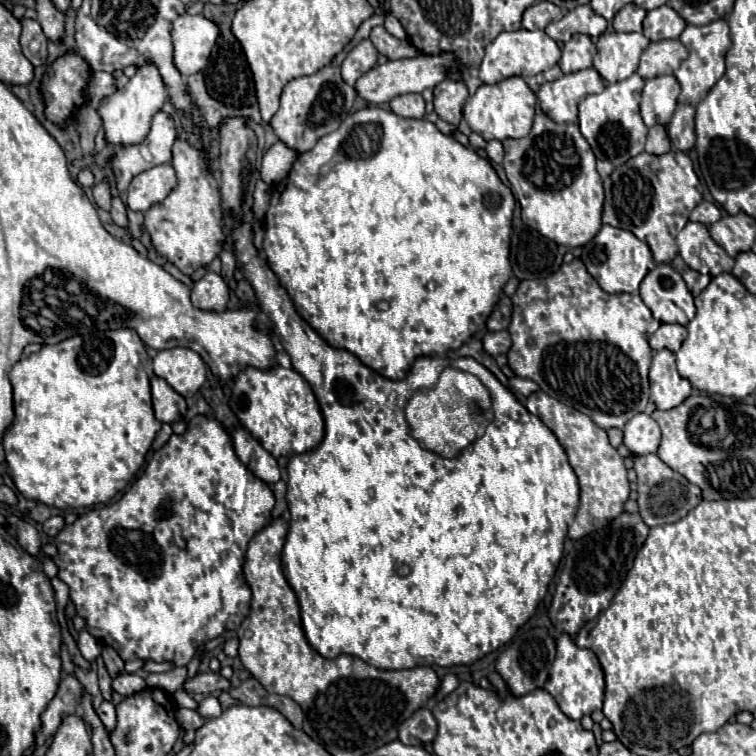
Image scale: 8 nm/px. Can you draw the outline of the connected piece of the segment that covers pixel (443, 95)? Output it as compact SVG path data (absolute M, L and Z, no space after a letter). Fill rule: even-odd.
M441 81L439 85L435 85L433 105L435 105L435 113L439 115L439 119L443 119L451 125L459 125L461 109L463 109L463 103L465 103L467 95L469 93L467 93L465 83Z

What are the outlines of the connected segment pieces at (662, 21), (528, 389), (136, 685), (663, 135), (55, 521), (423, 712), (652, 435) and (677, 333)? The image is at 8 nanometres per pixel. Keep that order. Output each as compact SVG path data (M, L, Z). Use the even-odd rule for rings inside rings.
M669 5L651 9L643 21L643 33L651 41L677 39L685 27L687 23Z
M511 377L511 387L515 389L515 391L519 391L521 395L531 395L531 393L535 393L535 391L539 391L539 385L535 383L535 381L531 381L531 379L523 379L523 377Z
M121 673L113 679L113 691L121 693L121 695L131 695L137 693L141 689L145 689L145 681L139 675L131 675L131 673Z
M655 125L649 129L645 151L651 155L663 155L671 151L671 141L667 137L667 129L663 125Z
M49 517L45 523L43 523L43 531L49 535L49 537L55 537L61 529L65 527L65 519L63 517Z
M423 707L399 727L399 741L407 745L423 745L433 741L437 735L437 721L433 713Z
M647 413L635 415L627 425L625 425L625 437L623 443L633 455L647 455L647 453L657 453L659 449L659 439L661 431L655 419Z
M661 323L661 327L649 337L649 345L653 351L659 349L669 349L669 351L679 351L681 343L687 337L687 329L683 325L669 325L669 323Z

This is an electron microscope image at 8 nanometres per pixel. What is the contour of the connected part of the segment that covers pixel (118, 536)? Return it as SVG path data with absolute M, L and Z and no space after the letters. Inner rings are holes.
M195 415L189 423L183 435L171 435L169 441L155 451L155 455L151 457L151 461L145 467L145 473L141 473L135 483L129 485L129 489L121 495L119 501L93 509L85 515L81 515L73 525L67 525L57 537L55 537L55 545L59 549L57 557L53 559L59 567L59 579L65 581L69 585L69 595L71 601L75 603L77 613L85 619L87 623L87 631L101 643L101 645L109 645L113 647L123 661L133 661L133 659L151 659L151 661L173 661L177 667L179 665L187 665L199 643L215 639L217 635L221 635L227 629L237 629L239 623L249 615L249 605L251 605L251 589L247 587L245 575L243 575L243 563L245 563L245 551L247 551L247 543L253 539L253 535L257 531L261 531L263 527L267 527L267 523L271 523L271 509L275 505L273 499L273 491L269 485L261 483L237 457L235 447L233 447L233 439L229 437L229 433L225 431L225 427L217 421L217 419L209 419L205 415ZM179 531L181 539L175 537L175 533Z

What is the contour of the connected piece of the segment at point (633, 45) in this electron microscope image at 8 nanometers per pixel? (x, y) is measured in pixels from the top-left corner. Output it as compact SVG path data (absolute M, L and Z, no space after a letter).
M605 31L597 41L597 55L593 67L609 81L623 81L637 71L639 57L651 41L643 33Z

